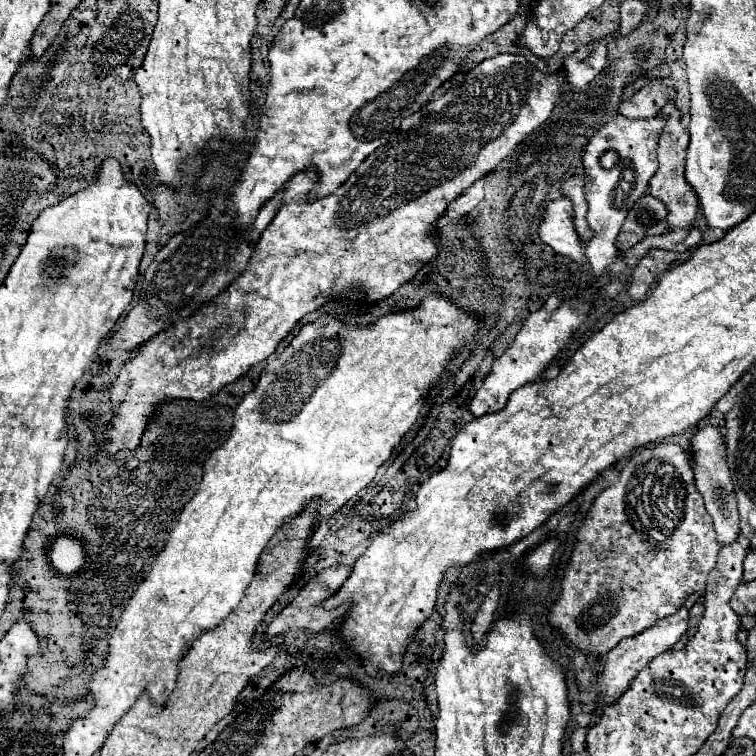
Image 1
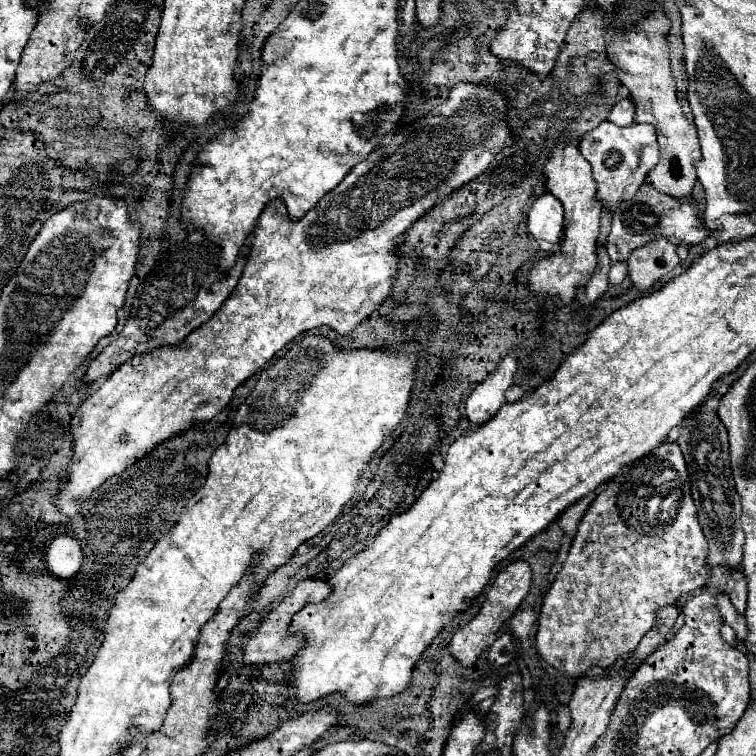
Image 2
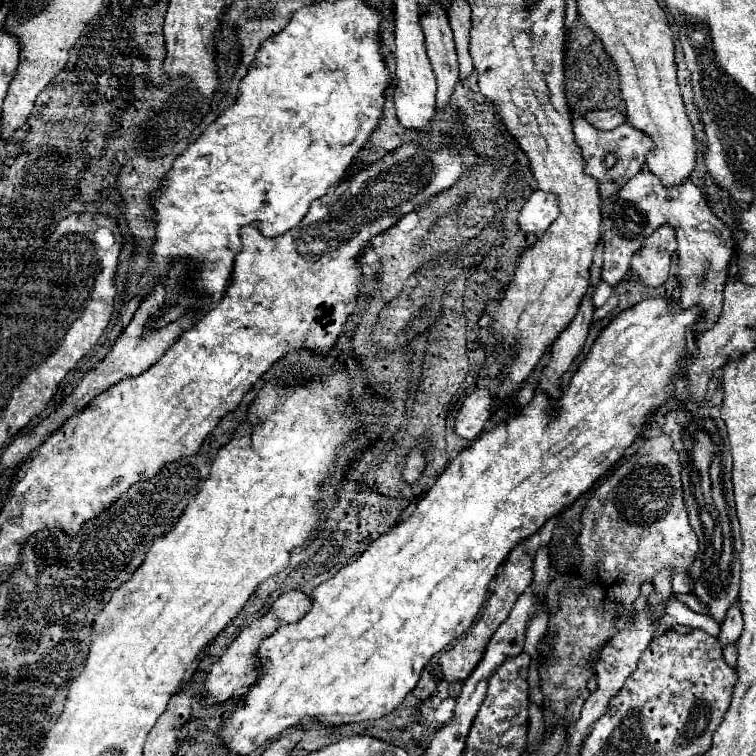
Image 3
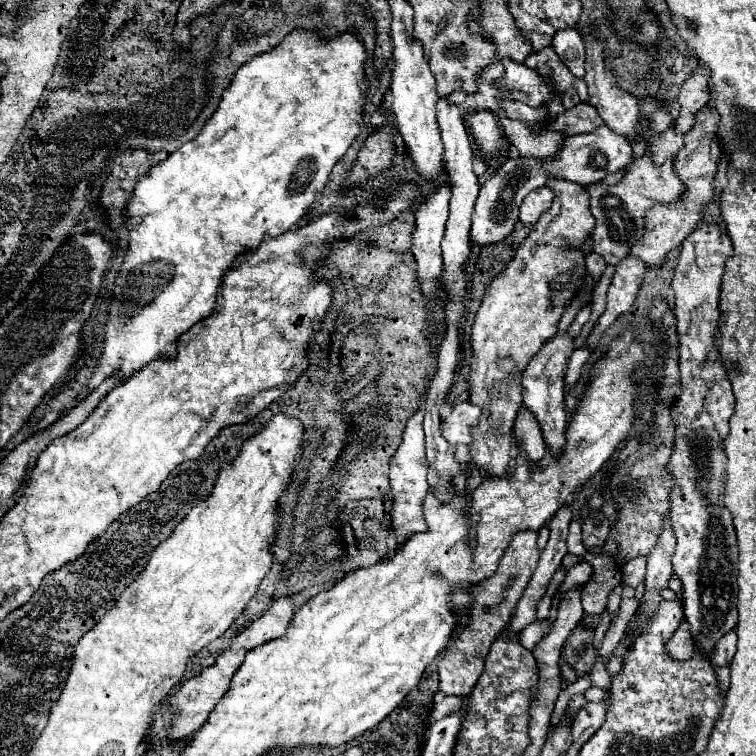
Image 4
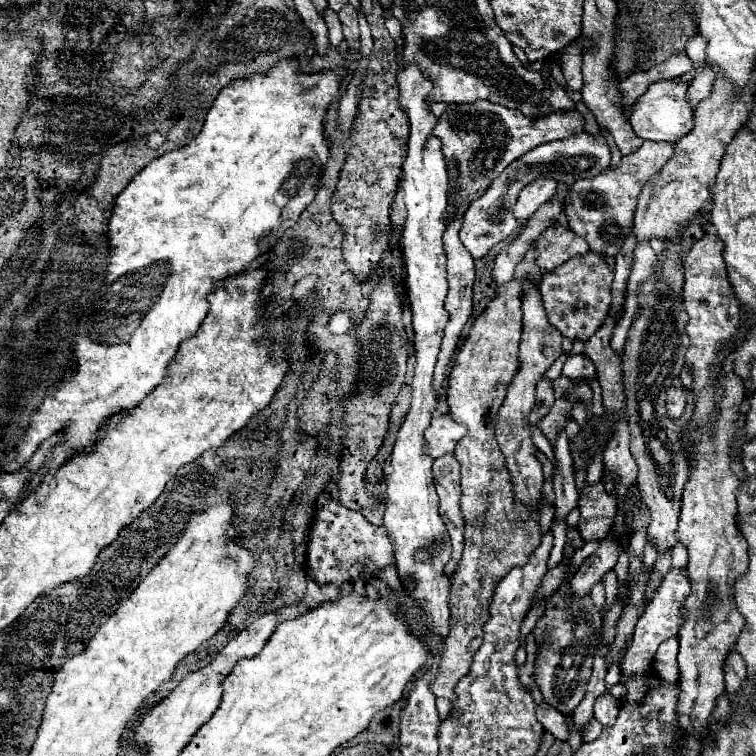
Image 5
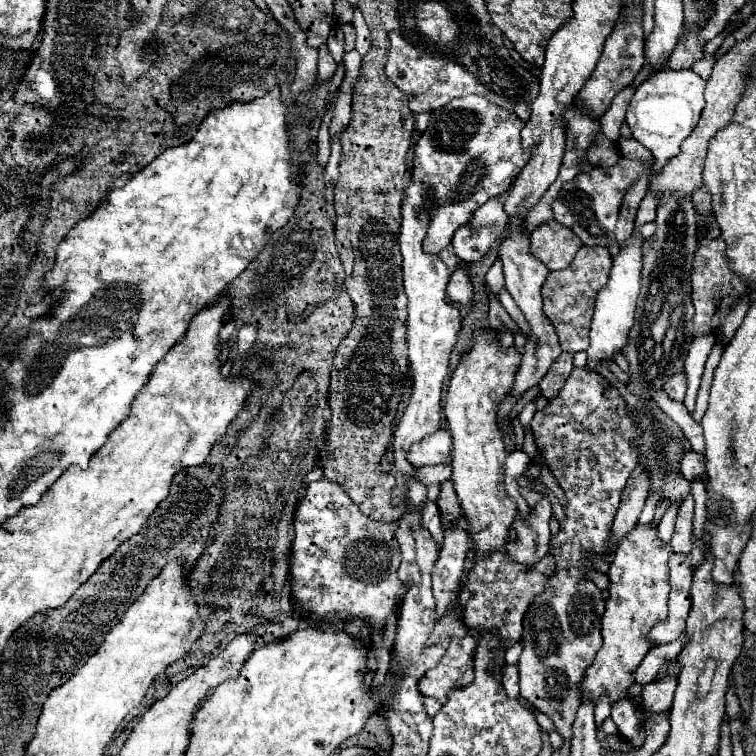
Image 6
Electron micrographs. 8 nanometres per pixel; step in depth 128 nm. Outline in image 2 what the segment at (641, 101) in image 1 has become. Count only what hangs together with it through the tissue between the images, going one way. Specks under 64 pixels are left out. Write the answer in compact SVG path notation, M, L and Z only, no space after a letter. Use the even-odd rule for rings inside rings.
M622 98L612 112L608 114L608 120L618 124L618 126L630 126L636 122L636 104L630 98Z

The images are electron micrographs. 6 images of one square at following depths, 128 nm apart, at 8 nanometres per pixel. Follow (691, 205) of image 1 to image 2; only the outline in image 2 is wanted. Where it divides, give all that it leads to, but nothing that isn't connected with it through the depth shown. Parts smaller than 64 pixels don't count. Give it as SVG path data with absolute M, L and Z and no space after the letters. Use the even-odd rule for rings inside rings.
M654 12L644 18L638 26L632 28L630 34L622 38L612 38L608 34L608 58L610 62L622 70L626 76L618 76L618 80L628 86L630 96L636 104L636 122L646 122L656 126L658 144L660 144L660 162L652 172L648 172L648 182L662 194L668 194L676 200L688 200L694 184L696 170L692 160L700 156L698 134L694 124L682 114L678 98L676 98L676 82L670 74L670 56L666 46L666 32L670 30L670 20L662 12Z

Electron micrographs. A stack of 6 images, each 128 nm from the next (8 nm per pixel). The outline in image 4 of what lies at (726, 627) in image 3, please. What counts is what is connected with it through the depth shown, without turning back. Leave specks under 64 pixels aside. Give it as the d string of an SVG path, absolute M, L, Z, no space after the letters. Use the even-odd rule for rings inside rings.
M732 628L732 632L726 632L716 642L716 648L714 648L712 658L710 658L714 666L728 666L730 664L730 660L736 654L736 640L738 640L738 634L736 634L736 628Z

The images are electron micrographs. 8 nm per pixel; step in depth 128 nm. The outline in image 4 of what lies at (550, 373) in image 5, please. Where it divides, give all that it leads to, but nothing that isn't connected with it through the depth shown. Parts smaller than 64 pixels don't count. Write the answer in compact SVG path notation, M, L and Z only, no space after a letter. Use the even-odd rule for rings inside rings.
M607 265L600 281L596 285L592 294L592 313L585 325L582 327L579 337L574 341L574 349L583 346L584 341L588 334L593 329L594 324L597 322L598 318L604 313L606 308L606 293L608 287L611 283L611 278L613 277L615 271L614 266Z

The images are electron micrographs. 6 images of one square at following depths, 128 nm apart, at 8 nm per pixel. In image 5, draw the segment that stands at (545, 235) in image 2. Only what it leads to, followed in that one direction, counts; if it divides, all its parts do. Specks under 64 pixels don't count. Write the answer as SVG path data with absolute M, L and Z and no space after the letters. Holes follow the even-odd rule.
M544 178L524 186L524 190L518 196L516 208L514 208L516 220L520 220L520 222L528 220L542 204L552 200L552 196L556 194L556 186L558 184L554 180L544 180Z

